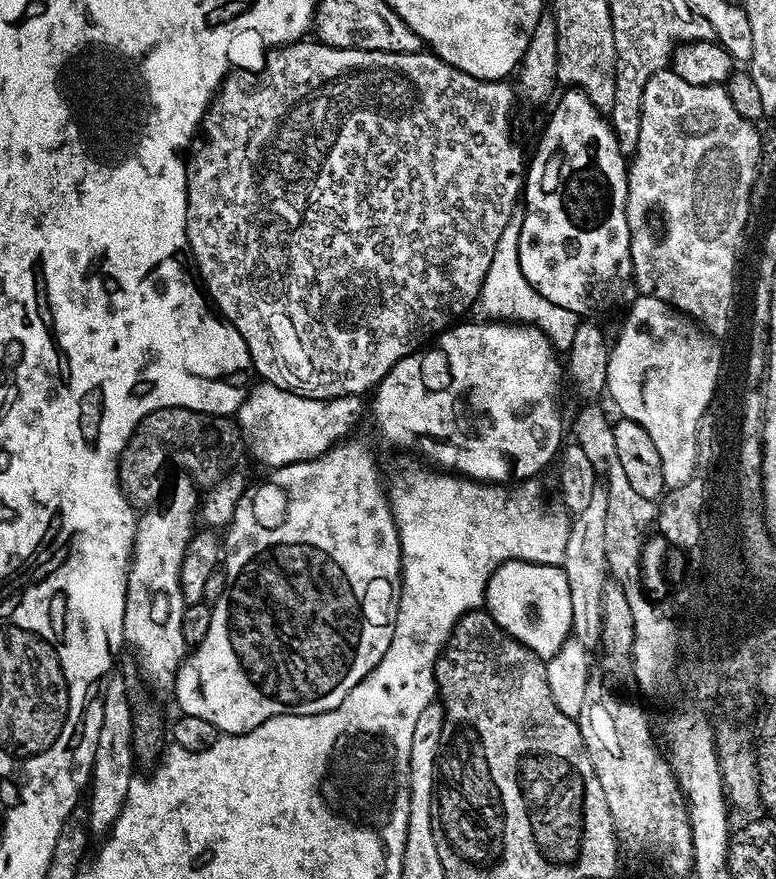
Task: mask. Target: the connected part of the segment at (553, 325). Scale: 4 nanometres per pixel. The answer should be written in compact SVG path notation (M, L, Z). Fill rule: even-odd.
M513 214L506 230L502 230L502 238L498 238L498 246L494 250L494 262L490 262L490 270L486 270L486 278L482 282L478 308L488 315L485 317L496 322L519 322L521 325L535 326L547 334L553 348L566 350L570 342L574 342L578 317L575 312L562 310L562 306L554 306L550 298L538 294L538 290L526 282L518 262L518 238L523 221L523 215Z

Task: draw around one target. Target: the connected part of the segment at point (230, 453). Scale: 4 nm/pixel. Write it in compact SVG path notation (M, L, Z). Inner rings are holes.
M159 408L134 430L122 450L118 461L120 490L133 508L147 510L153 507L165 495L171 464L177 464L180 470L187 470L201 489L211 489L213 484L233 471L232 463L236 460L240 444L242 448L242 433L235 419L211 417L195 408Z

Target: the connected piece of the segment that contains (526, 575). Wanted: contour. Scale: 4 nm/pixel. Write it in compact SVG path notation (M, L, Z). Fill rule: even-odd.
M507 560L488 579L484 595L486 611L506 634L522 642L547 662L572 636L570 587L563 567Z

